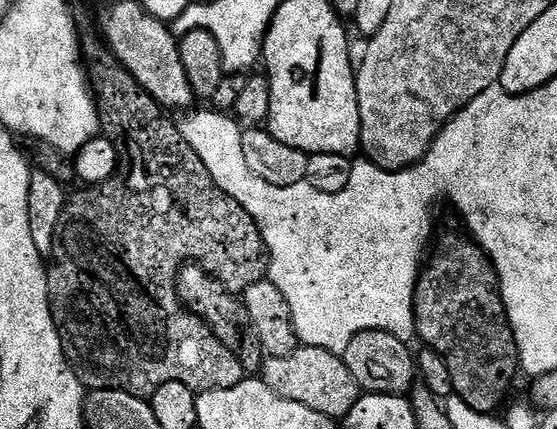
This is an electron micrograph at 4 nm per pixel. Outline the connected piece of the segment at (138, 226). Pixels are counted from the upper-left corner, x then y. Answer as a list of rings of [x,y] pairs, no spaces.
[[[99,40],[92,41],[83,46],[82,53],[88,57],[96,66],[90,69],[90,85],[94,90],[96,104],[102,118],[102,133],[116,147],[116,174],[110,179],[106,179],[100,185],[81,188],[81,193],[76,193],[67,198],[62,211],[62,219],[58,219],[58,227],[54,231],[54,247],[48,271],[48,302],[52,318],[56,324],[58,335],[62,339],[62,347],[66,359],[72,365],[72,370],[76,373],[76,378],[89,390],[93,389],[117,389],[123,393],[129,393],[135,397],[147,398],[162,383],[171,381],[181,381],[186,383],[186,387],[196,390],[197,394],[215,389],[229,389],[245,380],[244,365],[228,349],[216,345],[217,338],[211,332],[199,333],[192,329],[193,318],[188,309],[181,304],[179,295],[176,293],[176,282],[180,270],[189,263],[195,263],[205,270],[209,276],[214,277],[222,286],[233,295],[243,294],[245,289],[250,288],[254,283],[265,280],[268,277],[268,248],[264,245],[262,235],[254,223],[254,219],[238,204],[230,195],[215,185],[214,179],[204,165],[190,155],[190,150],[186,140],[180,134],[179,124],[175,120],[171,121],[169,114],[160,106],[158,102],[132,78],[124,66],[119,64],[115,57],[108,52],[107,48]]]

